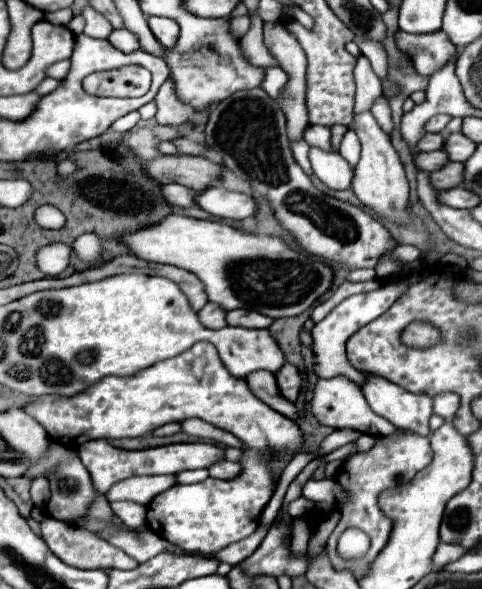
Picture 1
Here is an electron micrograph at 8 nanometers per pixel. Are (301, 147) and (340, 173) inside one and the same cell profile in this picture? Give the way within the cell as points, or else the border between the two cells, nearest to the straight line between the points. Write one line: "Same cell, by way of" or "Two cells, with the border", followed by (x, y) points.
Two cells, with the border (310, 148), (308, 159), (310, 160), (314, 175)

